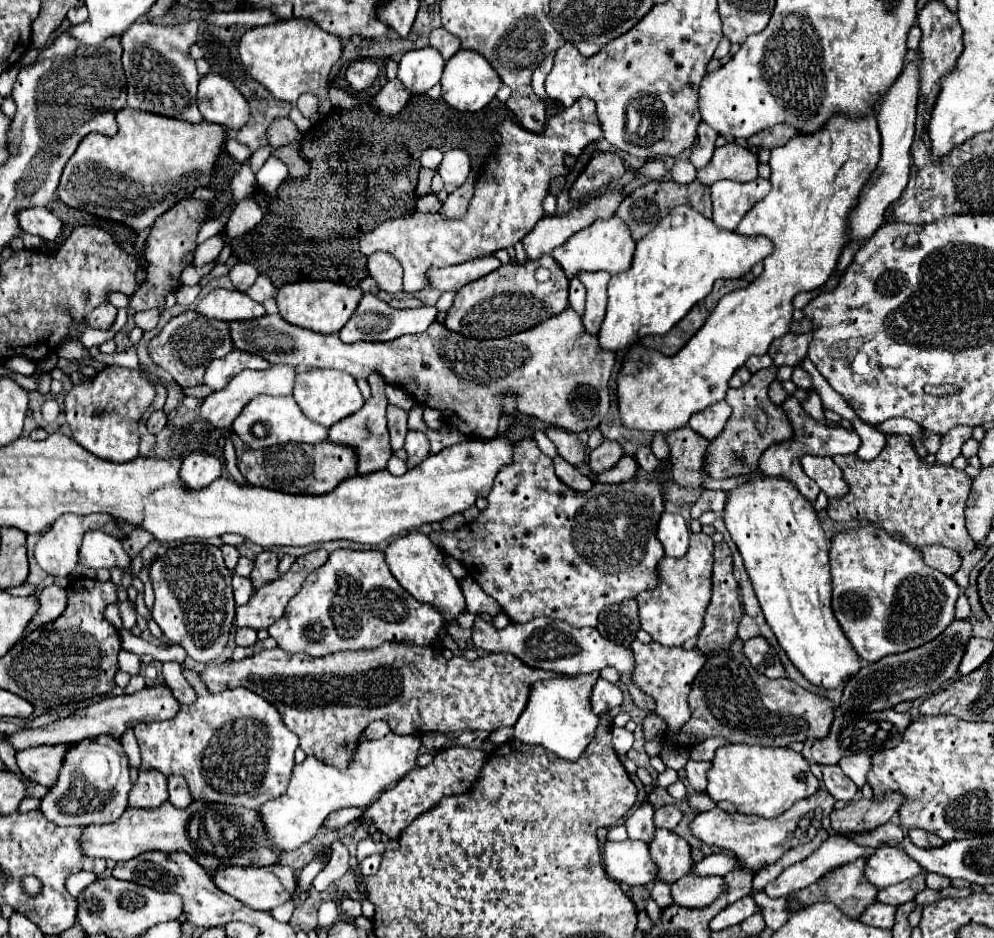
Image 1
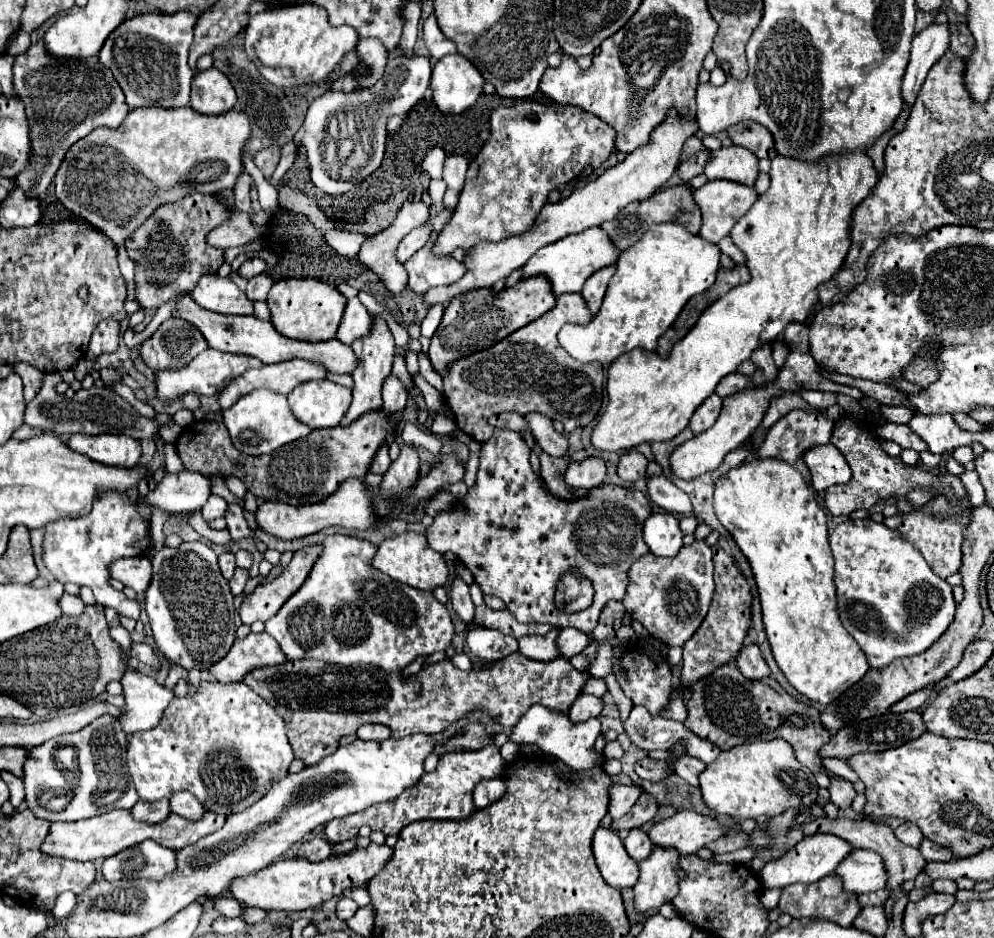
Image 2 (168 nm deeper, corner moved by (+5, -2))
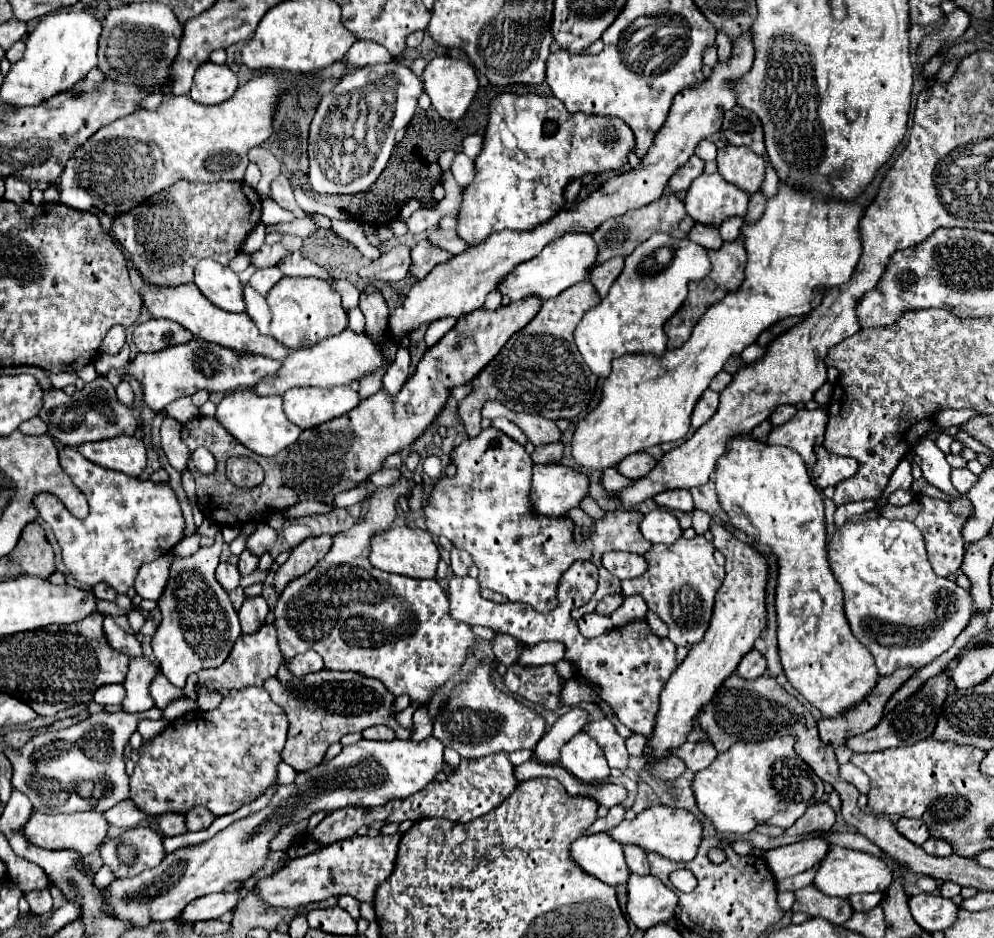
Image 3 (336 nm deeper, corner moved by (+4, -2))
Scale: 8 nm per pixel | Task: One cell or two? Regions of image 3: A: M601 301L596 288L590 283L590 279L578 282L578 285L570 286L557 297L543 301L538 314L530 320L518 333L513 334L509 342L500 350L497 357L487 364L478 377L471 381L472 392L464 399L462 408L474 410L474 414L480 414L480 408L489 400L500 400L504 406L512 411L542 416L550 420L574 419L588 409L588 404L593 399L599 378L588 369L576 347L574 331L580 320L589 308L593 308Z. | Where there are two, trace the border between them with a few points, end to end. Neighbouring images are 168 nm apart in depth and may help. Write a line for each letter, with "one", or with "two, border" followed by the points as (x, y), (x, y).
A: one

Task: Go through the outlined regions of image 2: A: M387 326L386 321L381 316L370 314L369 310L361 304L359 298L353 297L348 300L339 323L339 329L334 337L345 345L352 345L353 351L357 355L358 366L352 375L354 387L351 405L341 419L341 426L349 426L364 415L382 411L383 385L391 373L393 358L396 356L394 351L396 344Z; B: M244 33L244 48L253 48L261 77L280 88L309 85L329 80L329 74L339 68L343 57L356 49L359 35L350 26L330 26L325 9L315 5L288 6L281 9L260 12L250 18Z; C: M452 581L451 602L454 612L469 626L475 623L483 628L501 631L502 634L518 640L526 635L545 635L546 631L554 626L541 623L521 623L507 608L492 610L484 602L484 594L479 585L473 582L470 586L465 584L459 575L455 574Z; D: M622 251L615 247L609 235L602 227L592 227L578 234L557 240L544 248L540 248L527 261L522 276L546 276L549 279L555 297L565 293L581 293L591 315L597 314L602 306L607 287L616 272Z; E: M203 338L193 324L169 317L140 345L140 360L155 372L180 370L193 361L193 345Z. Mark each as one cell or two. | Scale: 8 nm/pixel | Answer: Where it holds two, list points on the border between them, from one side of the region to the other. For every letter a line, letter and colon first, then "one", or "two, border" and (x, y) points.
A: two, border (373, 315), (370, 332), (351, 344)
B: one
C: two, border (469, 586), (473, 604), (474, 622)
D: two, border (615, 265), (607, 265), (594, 272), (582, 285), (581, 292)
E: one

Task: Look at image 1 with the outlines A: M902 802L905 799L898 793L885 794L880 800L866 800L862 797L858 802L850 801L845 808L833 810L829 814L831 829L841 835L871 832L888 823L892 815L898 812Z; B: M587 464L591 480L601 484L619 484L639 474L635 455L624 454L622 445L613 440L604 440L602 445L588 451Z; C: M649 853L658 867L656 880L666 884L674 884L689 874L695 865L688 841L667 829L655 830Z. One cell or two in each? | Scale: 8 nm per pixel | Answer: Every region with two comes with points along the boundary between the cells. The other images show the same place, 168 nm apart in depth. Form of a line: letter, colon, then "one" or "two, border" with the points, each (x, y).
A: one
B: two, border (623, 453), (612, 466), (591, 476)
C: one

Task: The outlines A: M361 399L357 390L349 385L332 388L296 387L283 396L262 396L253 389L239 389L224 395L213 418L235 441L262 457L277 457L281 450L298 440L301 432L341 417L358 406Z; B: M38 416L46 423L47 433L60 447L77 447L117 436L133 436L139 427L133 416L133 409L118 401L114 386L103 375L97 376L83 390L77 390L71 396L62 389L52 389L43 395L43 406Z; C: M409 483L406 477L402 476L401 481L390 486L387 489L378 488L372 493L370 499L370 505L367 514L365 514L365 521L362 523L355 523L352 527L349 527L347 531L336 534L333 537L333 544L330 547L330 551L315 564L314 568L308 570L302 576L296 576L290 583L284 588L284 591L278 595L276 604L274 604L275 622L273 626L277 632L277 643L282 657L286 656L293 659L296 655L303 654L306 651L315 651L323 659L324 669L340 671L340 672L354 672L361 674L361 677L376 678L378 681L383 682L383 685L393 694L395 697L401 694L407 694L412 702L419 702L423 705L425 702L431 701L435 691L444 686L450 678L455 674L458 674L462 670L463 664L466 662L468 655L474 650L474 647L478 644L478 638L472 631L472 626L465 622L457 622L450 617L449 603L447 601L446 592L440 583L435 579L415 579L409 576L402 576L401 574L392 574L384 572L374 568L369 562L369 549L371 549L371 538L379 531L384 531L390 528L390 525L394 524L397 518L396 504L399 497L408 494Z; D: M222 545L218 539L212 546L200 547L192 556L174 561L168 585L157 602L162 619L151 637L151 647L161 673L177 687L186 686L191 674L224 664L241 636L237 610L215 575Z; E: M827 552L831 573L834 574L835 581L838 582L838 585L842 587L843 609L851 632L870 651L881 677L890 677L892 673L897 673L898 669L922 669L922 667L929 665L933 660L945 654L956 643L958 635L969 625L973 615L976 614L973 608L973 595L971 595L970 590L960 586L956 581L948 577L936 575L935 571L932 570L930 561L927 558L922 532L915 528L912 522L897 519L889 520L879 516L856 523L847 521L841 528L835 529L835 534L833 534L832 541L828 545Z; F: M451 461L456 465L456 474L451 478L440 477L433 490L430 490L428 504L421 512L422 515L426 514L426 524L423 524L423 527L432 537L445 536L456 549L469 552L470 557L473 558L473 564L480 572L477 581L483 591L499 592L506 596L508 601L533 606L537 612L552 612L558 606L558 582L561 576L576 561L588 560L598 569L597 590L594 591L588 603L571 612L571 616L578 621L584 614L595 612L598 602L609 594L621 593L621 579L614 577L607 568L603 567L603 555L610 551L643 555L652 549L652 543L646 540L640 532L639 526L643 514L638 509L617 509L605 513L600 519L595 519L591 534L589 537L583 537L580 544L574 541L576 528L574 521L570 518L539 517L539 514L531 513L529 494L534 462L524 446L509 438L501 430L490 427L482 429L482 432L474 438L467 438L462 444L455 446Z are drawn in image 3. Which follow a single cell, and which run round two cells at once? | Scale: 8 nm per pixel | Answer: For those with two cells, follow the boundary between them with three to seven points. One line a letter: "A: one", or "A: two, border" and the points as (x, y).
A: two, border (282, 396), (282, 409), (285, 416), (302, 430)
B: one
C: one
D: one
E: one
F: one

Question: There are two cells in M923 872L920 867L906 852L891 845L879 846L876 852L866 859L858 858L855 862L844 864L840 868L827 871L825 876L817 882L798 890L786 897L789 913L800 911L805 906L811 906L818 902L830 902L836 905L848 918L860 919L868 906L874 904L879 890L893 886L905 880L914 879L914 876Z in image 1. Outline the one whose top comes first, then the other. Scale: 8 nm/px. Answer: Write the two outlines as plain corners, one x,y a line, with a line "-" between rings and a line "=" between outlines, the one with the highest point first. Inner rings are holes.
891,845
879,846
865,859
864,876
879,891
923,872
906,852
=
858,858
855,862
849,862
849,864
844,864
840,868
827,871
825,876
819,878
811,886
807,886
803,890
798,890
786,897
789,913
795,913
805,906
811,906
818,902
830,902
836,905
841,912
844,912
848,918
860,919
866,908
877,902
876,895
878,892
874,885
866,880
864,867
865,859

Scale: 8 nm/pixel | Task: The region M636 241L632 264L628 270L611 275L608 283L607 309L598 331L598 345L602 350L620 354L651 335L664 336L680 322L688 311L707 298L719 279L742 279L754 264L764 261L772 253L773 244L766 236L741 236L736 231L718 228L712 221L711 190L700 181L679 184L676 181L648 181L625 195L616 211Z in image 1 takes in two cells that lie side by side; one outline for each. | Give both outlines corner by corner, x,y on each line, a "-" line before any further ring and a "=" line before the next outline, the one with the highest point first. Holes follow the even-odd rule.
648,181
644,186
636,188
632,193
625,195
622,204
616,211
616,216
620,217
629,228
632,238
637,241
644,238
648,232
653,230
662,218
666,217
674,207
687,205
701,212
702,216
713,218
713,207
711,201
711,190
708,185
700,181
689,184
679,184
676,181
=
691,206
674,207
644,238
636,241
632,264
628,270
611,275
608,283
607,309
598,331
598,345
602,350
620,354
651,335
664,336
680,322
688,311
707,298
719,279
742,279
754,264
764,261
772,253
773,244
766,236
741,236
736,231
718,228
712,219
702,216

